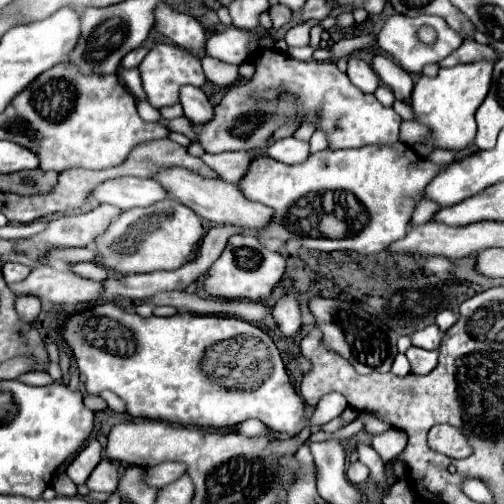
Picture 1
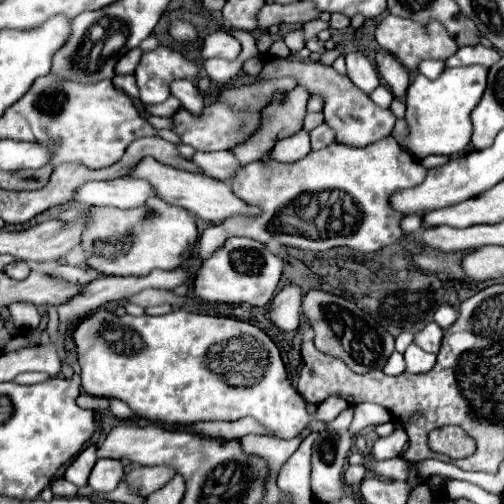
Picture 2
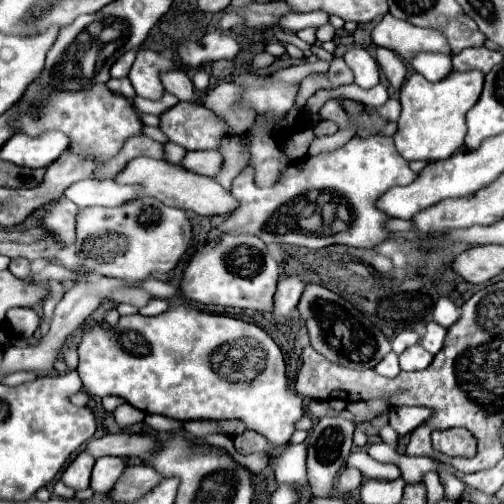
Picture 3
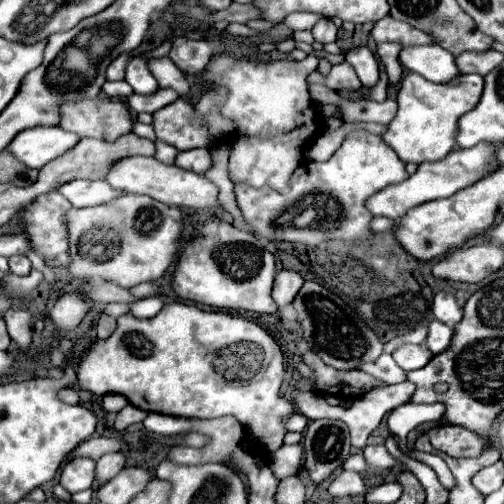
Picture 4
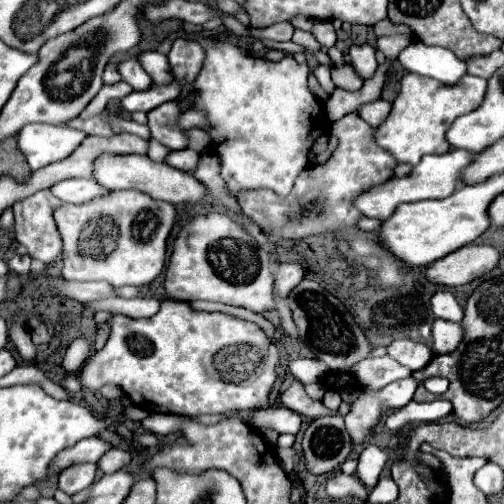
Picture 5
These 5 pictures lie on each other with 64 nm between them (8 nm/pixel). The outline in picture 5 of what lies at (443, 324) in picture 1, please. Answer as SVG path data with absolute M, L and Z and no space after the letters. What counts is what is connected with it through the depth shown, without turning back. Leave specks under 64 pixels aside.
M436 292L432 296L432 312L436 314L436 318L444 318L452 322L460 322L464 316L462 306L456 302L456 298L450 292Z

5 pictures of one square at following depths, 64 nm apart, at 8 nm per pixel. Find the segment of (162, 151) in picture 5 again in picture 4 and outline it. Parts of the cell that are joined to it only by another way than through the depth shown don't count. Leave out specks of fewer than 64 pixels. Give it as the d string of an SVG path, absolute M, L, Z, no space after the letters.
M156 140L154 144L156 144L156 154L154 154L154 158L160 160L160 162L166 162L166 164L172 164L174 158L176 158L176 154L178 154L178 150L176 150L174 146L166 144L166 142L160 142L160 140Z

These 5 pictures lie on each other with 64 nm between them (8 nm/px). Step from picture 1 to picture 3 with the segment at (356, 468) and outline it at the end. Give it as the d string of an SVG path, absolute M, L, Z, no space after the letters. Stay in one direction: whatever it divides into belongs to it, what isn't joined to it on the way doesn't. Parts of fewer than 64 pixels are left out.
M346 468L346 470L340 474L334 490L340 492L340 494L346 494L346 492L358 490L360 486L362 486L362 474L360 474L360 470L356 470L356 468Z

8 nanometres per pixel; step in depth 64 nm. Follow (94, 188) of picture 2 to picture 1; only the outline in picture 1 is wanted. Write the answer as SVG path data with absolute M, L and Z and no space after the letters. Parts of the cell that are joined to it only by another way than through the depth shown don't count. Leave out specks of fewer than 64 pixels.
M130 176L130 178L114 178L114 180L106 180L104 184L98 184L88 198L98 204L112 204L120 210L128 210L164 200L166 192L152 178Z

